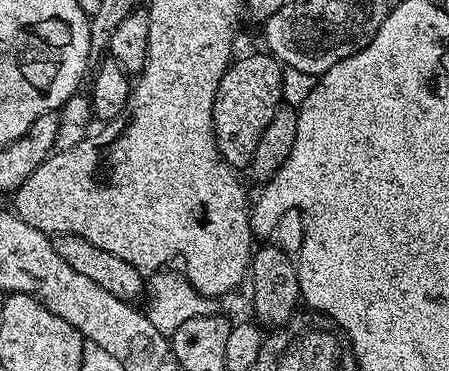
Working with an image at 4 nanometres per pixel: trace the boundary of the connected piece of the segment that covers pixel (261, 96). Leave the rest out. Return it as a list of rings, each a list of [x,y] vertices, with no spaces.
[[[268,52],[240,58],[225,71],[213,105],[213,131],[217,137],[217,147],[225,162],[234,168],[248,167],[252,163],[259,136],[263,136],[263,128],[271,124],[271,116],[275,116],[283,102],[282,63]]]

